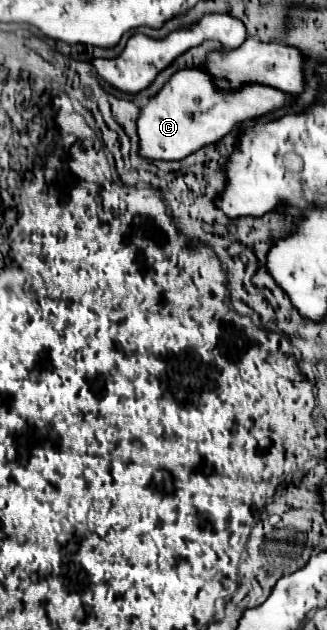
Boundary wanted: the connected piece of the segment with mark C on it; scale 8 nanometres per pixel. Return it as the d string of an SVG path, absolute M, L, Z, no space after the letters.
M201 67L177 71L165 87L149 99L137 119L137 133L141 139L141 155L147 159L183 159L205 145L221 141L237 125L263 117L275 109L287 107L297 95L269 89L269 85L241 85L241 89L221 89L217 81Z

